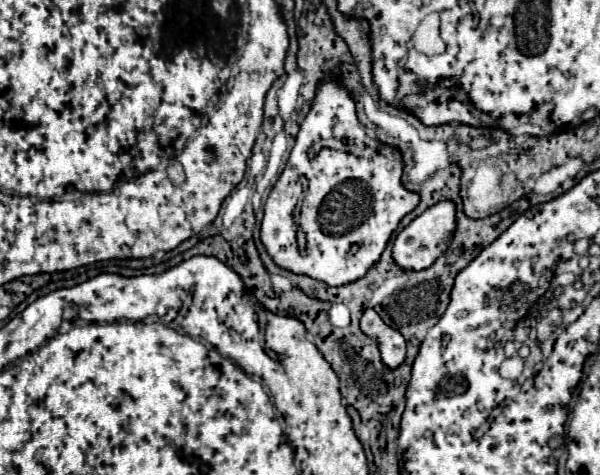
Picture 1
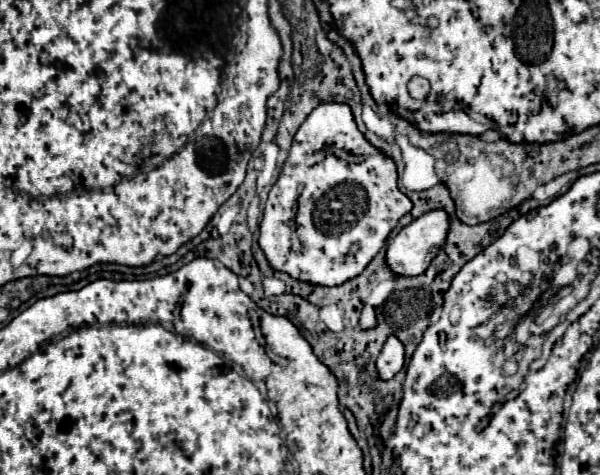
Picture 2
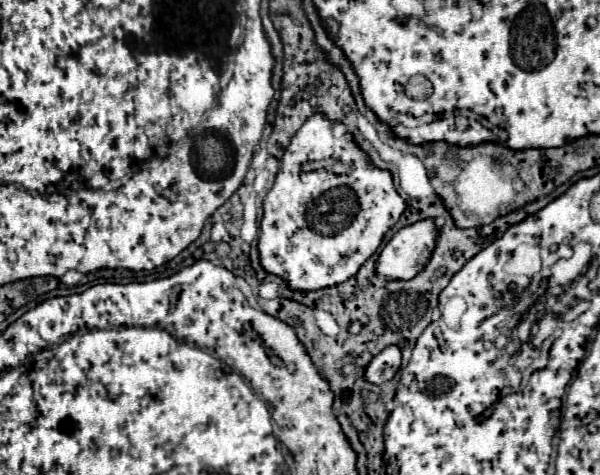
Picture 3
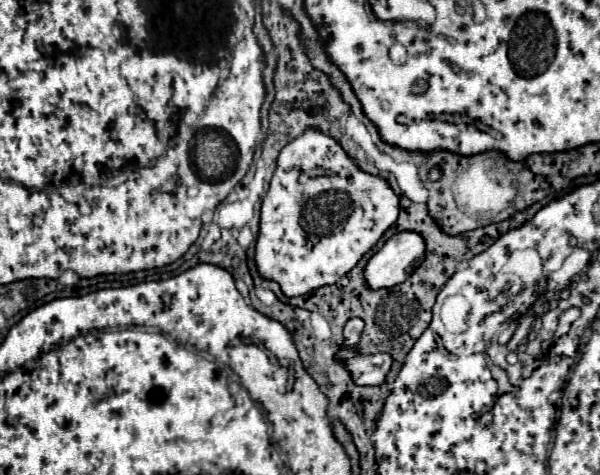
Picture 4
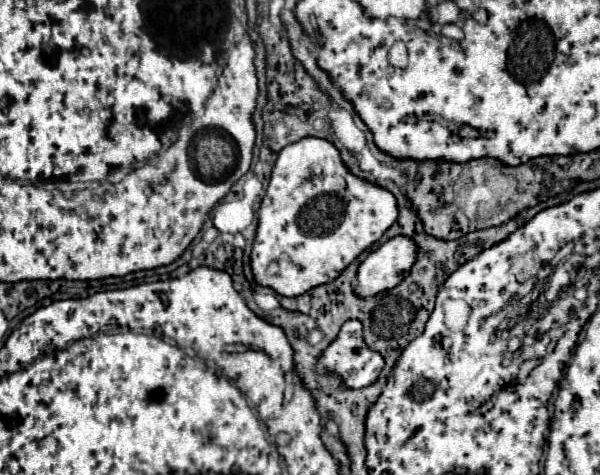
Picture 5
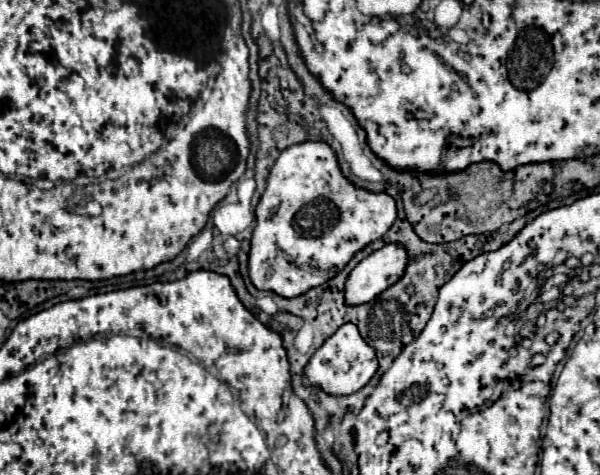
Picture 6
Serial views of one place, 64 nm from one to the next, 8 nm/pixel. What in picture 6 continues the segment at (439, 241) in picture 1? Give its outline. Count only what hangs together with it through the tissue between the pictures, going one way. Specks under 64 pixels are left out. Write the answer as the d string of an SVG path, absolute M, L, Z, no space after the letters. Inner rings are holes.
M384 244L366 256L346 280L346 300L352 306L374 300L380 292L396 284L408 264L408 252L402 244Z

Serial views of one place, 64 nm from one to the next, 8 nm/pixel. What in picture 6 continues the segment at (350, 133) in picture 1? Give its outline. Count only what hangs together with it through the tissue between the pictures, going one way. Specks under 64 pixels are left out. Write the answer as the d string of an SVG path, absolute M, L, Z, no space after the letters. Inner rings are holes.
M300 142L286 148L270 170L266 190L256 206L256 228L252 234L248 274L258 290L270 290L284 298L294 298L334 278L356 252L382 238L396 220L392 196L356 188L340 172L334 150L326 142Z

